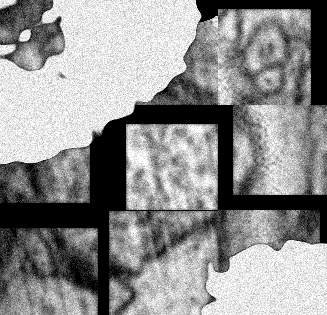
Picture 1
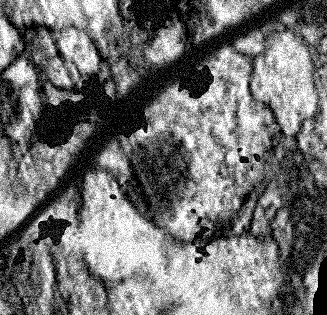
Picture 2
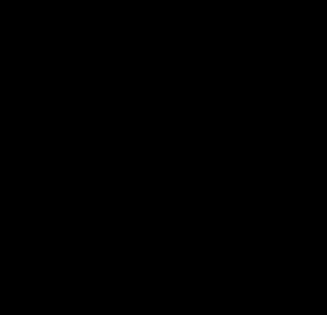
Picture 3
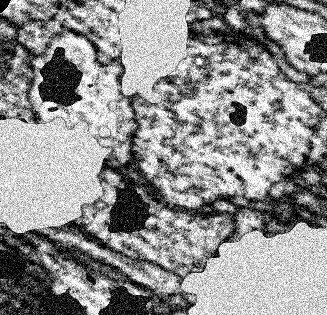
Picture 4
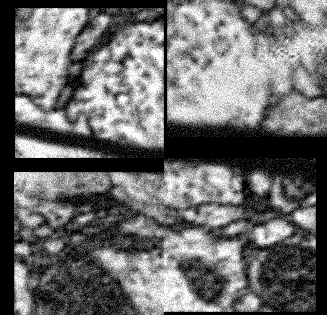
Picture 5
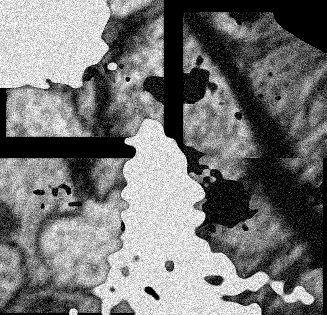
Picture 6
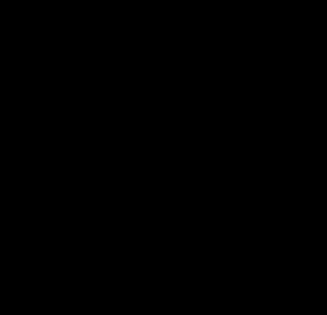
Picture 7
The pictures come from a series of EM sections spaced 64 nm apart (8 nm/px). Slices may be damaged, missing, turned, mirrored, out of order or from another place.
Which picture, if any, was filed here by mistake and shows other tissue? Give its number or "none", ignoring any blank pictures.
none

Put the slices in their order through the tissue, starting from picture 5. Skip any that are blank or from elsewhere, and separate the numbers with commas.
5, 6, 4, 1, 2

